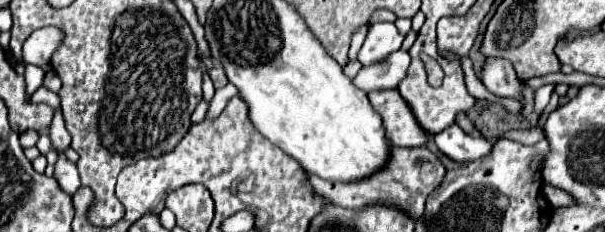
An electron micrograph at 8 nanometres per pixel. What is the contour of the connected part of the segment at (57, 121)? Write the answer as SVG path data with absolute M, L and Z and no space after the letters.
M60 112L54 114L54 120L52 120L50 128L48 128L48 136L50 136L52 146L54 146L58 152L64 152L64 150L70 146L70 140L72 140L72 138L70 138L66 126L64 126L64 120L62 120L62 114L60 114Z

